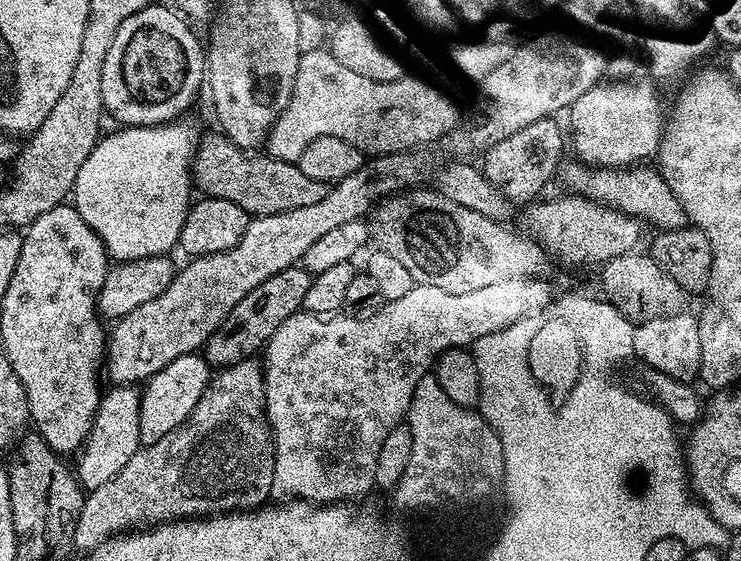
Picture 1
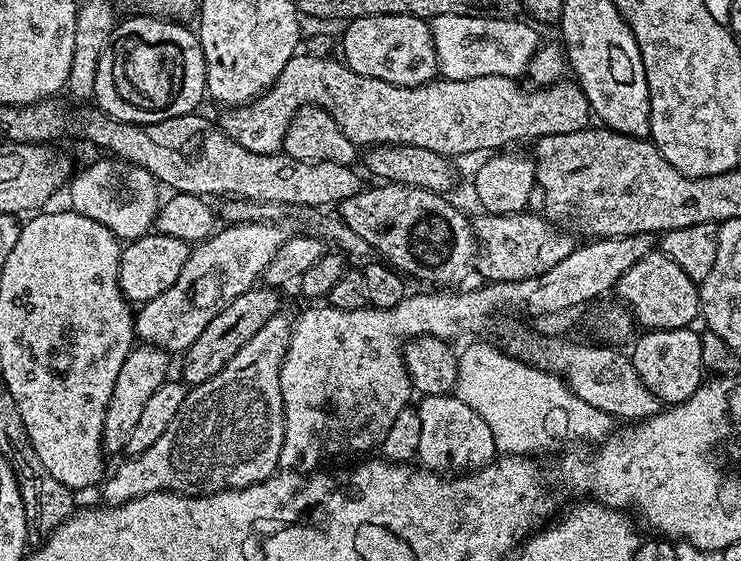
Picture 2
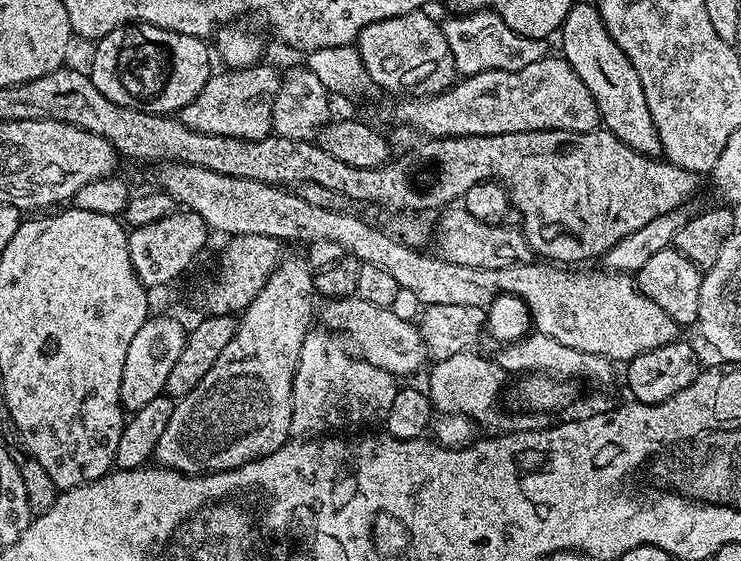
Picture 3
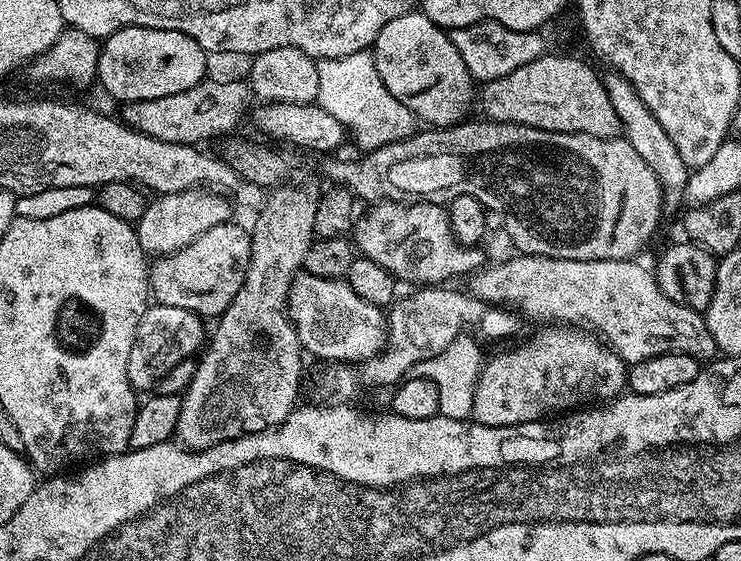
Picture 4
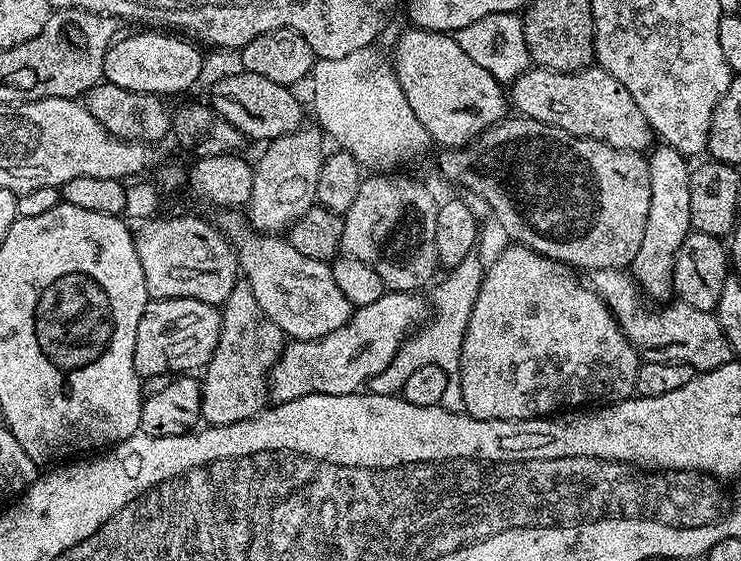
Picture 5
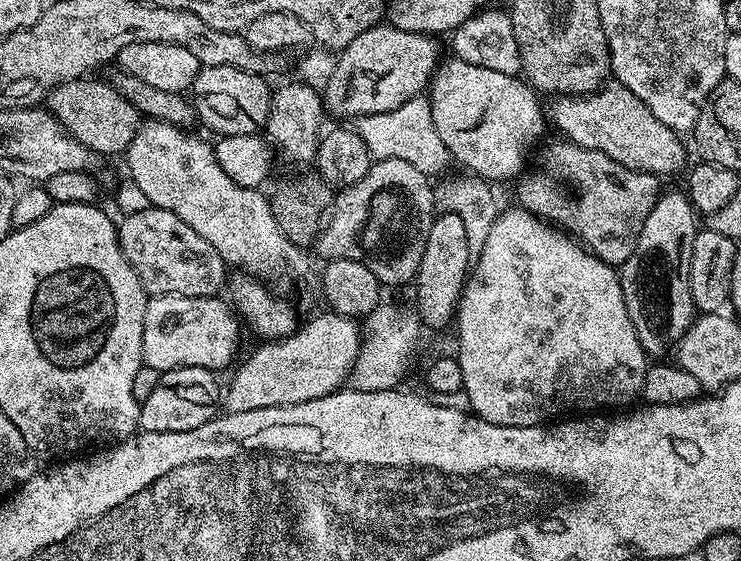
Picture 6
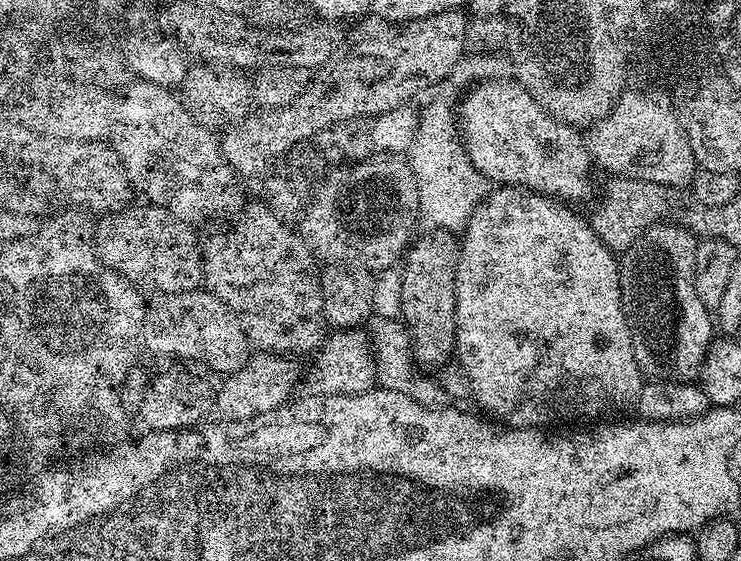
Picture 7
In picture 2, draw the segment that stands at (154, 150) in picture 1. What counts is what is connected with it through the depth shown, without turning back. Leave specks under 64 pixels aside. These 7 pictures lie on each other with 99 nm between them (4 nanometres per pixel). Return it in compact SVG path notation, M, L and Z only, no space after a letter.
M115 158L104 159L108 160L100 160L97 164L90 165L85 172L77 171L71 177L71 211L86 218L94 218L94 222L102 222L102 226L109 228L121 242L149 235L162 203L162 196L156 193L158 181L145 168L125 164L123 160Z

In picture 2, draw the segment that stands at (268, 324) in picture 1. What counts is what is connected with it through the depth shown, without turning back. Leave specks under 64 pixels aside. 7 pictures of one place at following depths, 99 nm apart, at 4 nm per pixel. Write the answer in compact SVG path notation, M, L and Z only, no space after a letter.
M272 286L251 288L246 294L234 298L234 302L230 302L222 314L217 314L206 330L202 330L202 334L198 334L198 338L194 338L192 345L182 353L184 365L179 375L183 383L195 386L214 378L214 374L218 374L218 370L222 370L222 366L226 366L226 362L230 362L230 358L234 358L234 354L238 354L238 350L242 350L242 346L246 346L246 342L250 342L250 338L254 338L254 334L258 334L266 322L270 322L270 318L281 311L280 296L276 292L279 291Z

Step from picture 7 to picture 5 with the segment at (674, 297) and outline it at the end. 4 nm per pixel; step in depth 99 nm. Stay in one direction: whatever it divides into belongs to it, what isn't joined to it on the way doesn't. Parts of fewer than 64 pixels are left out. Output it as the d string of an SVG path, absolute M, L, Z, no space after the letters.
M663 142L657 143L647 153L646 159L650 174L650 210L644 219L642 246L638 246L638 254L634 254L630 275L649 301L668 302L674 296L676 255L684 239L693 231L690 222L690 178L692 177L690 160L689 157Z

